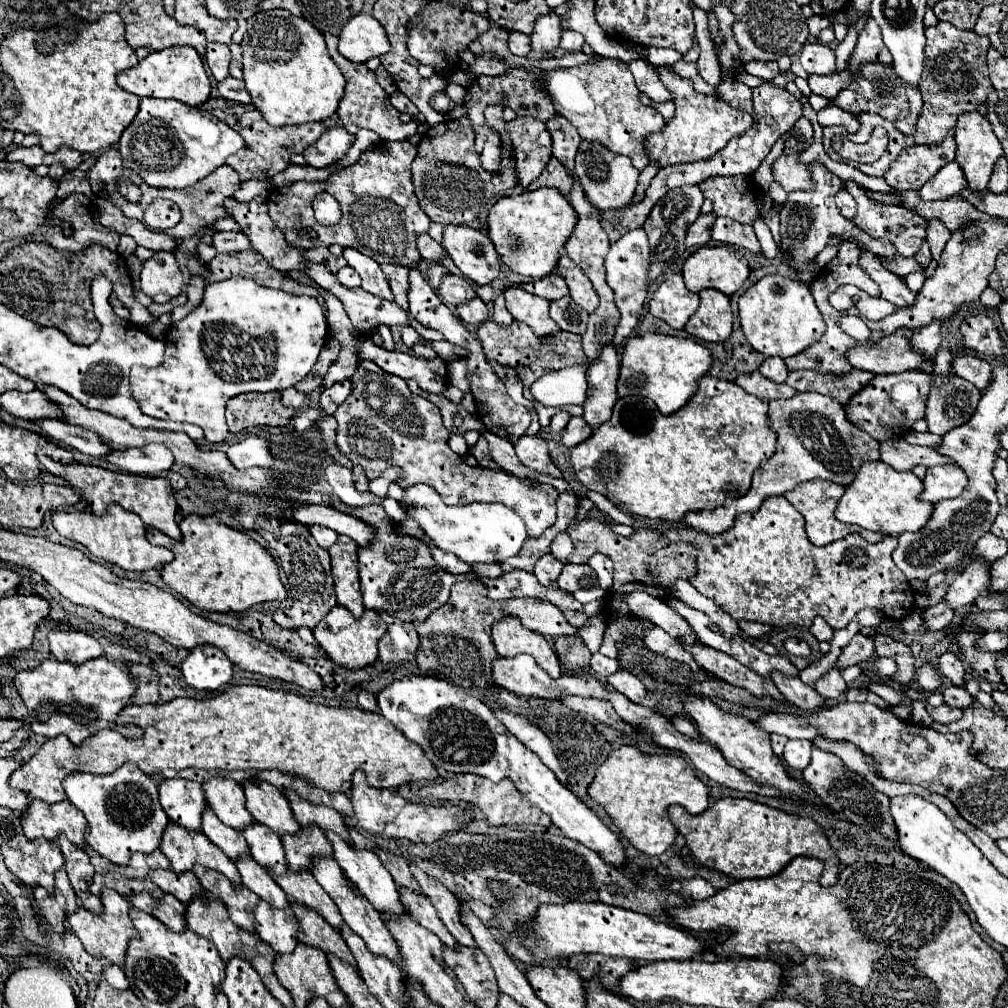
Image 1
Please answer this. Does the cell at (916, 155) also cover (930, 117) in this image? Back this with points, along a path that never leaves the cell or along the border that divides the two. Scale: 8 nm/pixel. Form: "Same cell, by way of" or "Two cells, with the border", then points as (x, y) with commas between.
Two cells, with the border (891, 167), (891, 164), (900, 156), (900, 153), (903, 153), (907, 148), (911, 148), (912, 145), (936, 146), (943, 142), (945, 138), (953, 137)

